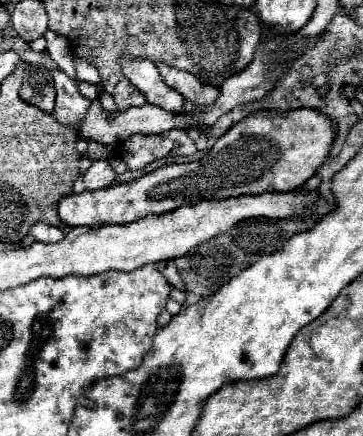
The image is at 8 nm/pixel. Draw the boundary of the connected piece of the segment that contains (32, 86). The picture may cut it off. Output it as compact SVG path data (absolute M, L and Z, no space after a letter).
M27 65L23 71L23 85L19 95L23 101L51 113L55 105L55 89L53 89L51 71L45 69L43 65Z

